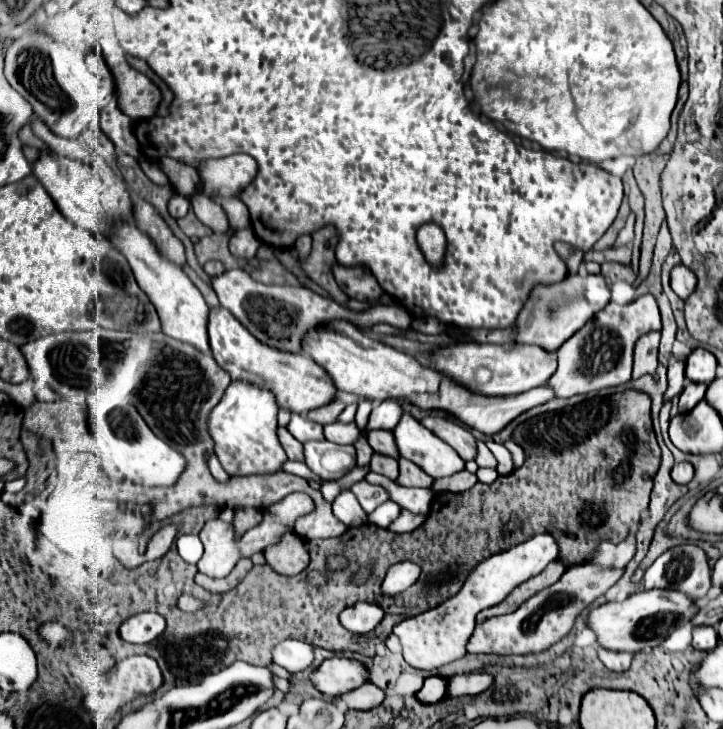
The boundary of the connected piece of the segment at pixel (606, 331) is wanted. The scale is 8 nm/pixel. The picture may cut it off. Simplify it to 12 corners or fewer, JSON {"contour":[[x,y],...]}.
{"contour":[[652,294],[610,302],[556,350],[544,386],[570,398],[628,382],[660,330]]}

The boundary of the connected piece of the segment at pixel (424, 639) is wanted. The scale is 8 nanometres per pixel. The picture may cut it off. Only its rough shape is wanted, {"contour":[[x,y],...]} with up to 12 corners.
{"contour":[[548,532],[482,560],[394,628],[420,670],[462,658],[476,614],[558,560]]}

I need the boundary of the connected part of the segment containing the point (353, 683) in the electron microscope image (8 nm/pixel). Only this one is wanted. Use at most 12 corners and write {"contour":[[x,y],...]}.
{"contour":[[334,656],[310,672],[320,694],[334,698],[368,682],[356,660]]}

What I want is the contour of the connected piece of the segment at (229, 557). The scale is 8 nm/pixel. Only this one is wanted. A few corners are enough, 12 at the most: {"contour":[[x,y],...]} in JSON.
{"contour":[[206,522],[198,536],[198,570],[228,576],[242,556],[258,548],[236,542],[232,526]]}

